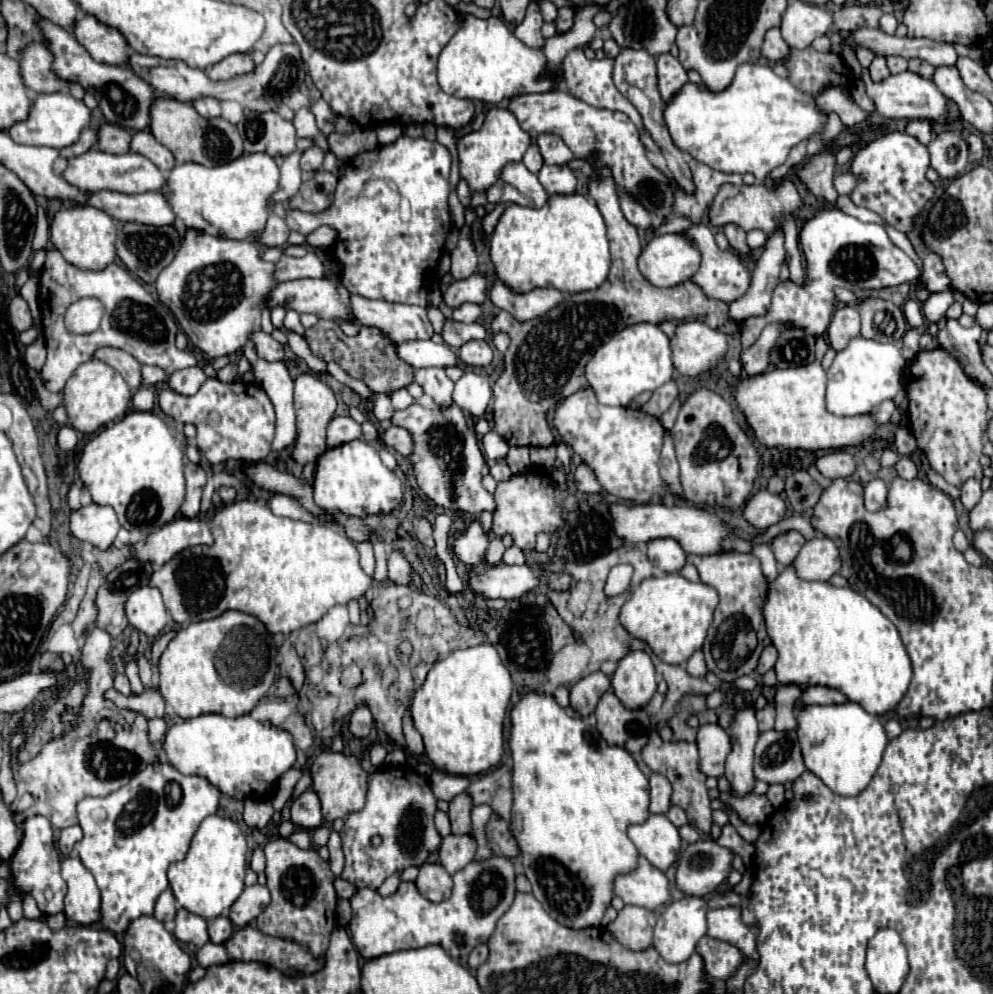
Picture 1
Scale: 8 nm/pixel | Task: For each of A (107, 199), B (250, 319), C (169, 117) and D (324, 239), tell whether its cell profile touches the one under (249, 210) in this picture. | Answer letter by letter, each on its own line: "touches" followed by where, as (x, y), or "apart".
A: touches (169, 205)
B: touches (217, 235)
C: touches (210, 166)
D: apart

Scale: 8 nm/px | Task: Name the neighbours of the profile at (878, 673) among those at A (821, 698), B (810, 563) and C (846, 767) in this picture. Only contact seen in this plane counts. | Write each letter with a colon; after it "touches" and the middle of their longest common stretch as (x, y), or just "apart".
A: touches (830, 687)
B: touches (804, 578)
C: touches (864, 708)

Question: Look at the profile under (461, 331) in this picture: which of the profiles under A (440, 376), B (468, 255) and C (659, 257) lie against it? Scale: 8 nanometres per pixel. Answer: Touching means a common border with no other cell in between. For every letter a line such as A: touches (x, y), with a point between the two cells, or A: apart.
A: apart
B: apart
C: apart

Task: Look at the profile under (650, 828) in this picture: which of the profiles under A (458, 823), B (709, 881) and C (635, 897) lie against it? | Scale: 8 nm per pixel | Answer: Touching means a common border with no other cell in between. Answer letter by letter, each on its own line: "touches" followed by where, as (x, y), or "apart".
A: apart
B: touches (678, 854)
C: touches (651, 863)

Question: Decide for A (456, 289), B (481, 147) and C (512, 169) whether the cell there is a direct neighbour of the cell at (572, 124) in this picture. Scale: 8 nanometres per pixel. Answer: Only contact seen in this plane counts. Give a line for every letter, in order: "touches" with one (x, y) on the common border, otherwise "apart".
A: apart
B: touches (519, 124)
C: apart

